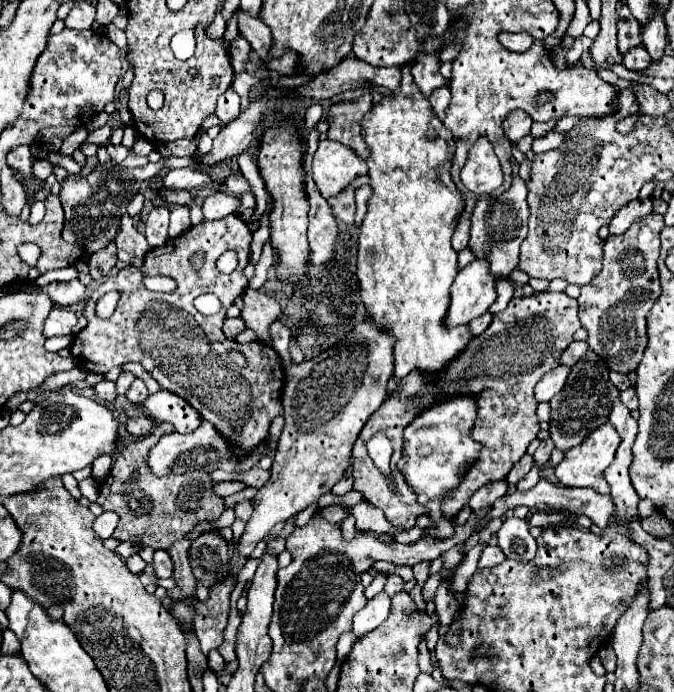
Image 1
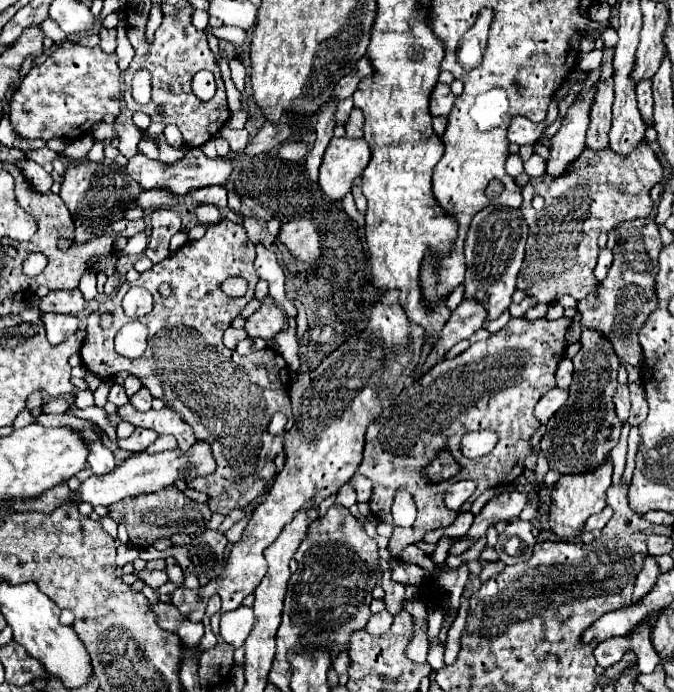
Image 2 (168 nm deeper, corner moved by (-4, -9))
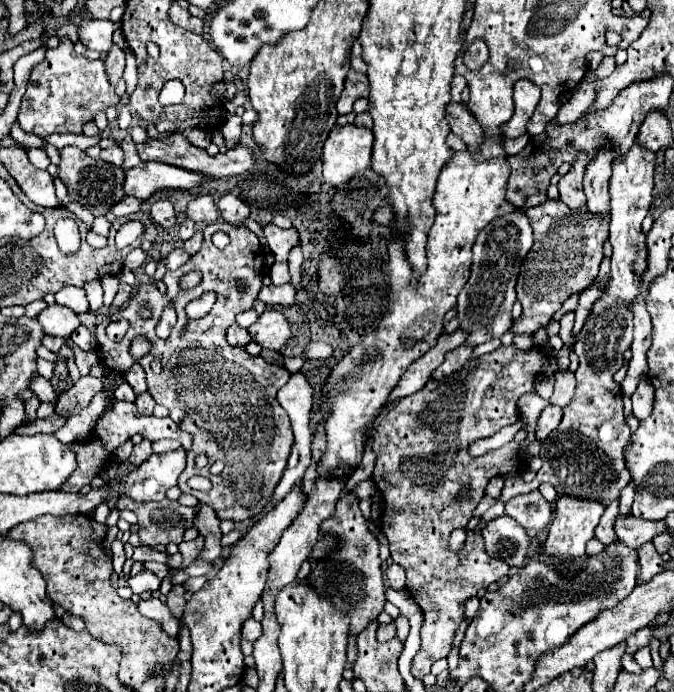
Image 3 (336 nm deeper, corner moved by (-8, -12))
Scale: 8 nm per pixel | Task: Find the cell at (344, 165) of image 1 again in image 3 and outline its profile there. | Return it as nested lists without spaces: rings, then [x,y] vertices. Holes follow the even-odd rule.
[[[336,124],[328,134],[322,154],[324,180],[330,186],[348,182],[356,172],[370,166],[374,136],[370,130],[356,124]]]

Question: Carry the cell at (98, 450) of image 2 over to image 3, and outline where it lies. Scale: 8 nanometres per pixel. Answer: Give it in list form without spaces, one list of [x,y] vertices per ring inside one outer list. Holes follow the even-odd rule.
[[[38,374],[32,376],[32,384],[30,384],[28,388],[38,396],[40,402],[50,402],[50,400],[54,400],[54,396],[56,396],[54,386],[50,384],[50,380],[46,380],[46,378],[38,376]]]

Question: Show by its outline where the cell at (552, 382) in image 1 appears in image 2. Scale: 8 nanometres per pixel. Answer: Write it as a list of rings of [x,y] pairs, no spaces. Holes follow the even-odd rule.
[[[554,387],[550,389],[538,403],[536,403],[536,419],[540,423],[546,423],[562,405],[564,401],[568,399],[568,389],[560,389],[560,387]]]

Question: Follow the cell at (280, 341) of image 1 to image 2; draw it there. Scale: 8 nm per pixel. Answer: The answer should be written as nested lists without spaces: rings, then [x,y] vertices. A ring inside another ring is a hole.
[[[262,243],[256,245],[256,273],[260,279],[268,281],[270,285],[270,297],[276,299],[286,315],[290,319],[296,317],[296,307],[284,297],[284,273],[282,273],[282,267],[278,265],[278,259],[276,259],[276,253],[266,249]]]

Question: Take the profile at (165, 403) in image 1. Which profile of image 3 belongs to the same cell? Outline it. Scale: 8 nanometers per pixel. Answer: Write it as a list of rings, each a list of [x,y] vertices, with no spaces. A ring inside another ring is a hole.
[[[114,402],[114,406],[98,418],[96,430],[94,430],[94,434],[92,434],[92,438],[90,438],[88,442],[74,442],[74,444],[70,444],[70,448],[76,452],[78,466],[76,466],[76,470],[72,472],[72,476],[60,486],[60,490],[64,490],[64,492],[80,492],[82,486],[90,484],[90,482],[108,466],[108,462],[110,462],[112,454],[116,452],[116,448],[118,448],[120,444],[124,444],[126,440],[130,440],[134,434],[140,434],[140,436],[148,438],[150,442],[154,442],[154,440],[164,440],[164,438],[172,438],[172,440],[178,440],[184,450],[188,450],[188,448],[192,446],[192,436],[188,436],[188,432],[182,432],[172,418],[144,416],[144,414],[140,414],[140,412],[136,410],[136,406],[130,404],[130,402]]]

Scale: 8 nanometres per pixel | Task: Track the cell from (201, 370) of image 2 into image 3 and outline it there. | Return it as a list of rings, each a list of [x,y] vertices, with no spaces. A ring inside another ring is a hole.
[[[216,222],[202,228],[202,248],[196,256],[192,256],[186,264],[182,264],[174,272],[164,274],[166,294],[160,294],[154,284],[142,284],[138,292],[130,298],[126,308],[120,310],[120,316],[130,322],[130,330],[120,342],[112,342],[106,336],[108,320],[98,324],[96,340],[98,340],[98,358],[100,362],[116,372],[126,374],[132,366],[130,344],[134,338],[144,336],[152,342],[150,352],[140,358],[140,366],[146,370],[148,392],[156,400],[170,410],[170,418],[184,430],[192,434],[192,448],[188,450],[188,464],[178,478],[178,488],[184,494],[196,496],[200,502],[208,502],[220,520],[242,522],[248,518],[258,516],[272,498],[274,488],[278,486],[284,470],[286,460],[290,456],[290,448],[294,444],[294,434],[290,426],[290,418],[286,410],[278,404],[276,394],[278,390],[290,380],[290,374],[284,366],[274,366],[264,362],[261,356],[250,356],[244,348],[234,348],[226,342],[226,330],[236,322],[236,314],[250,310],[258,292],[262,288],[262,270],[264,270],[264,256],[258,238],[248,228],[232,228],[226,222]],[[214,232],[226,232],[230,236],[230,244],[226,248],[216,248],[212,244]],[[198,270],[202,272],[204,280],[194,290],[180,290],[178,280],[182,274]],[[238,280],[244,280],[244,286],[238,286]],[[214,290],[216,304],[214,308],[200,320],[188,320],[184,314],[184,306],[198,298],[202,292]],[[174,300],[178,306],[178,322],[172,328],[166,340],[158,338],[154,326],[160,318],[164,306]],[[148,306],[152,310],[150,318],[140,318],[138,308]],[[182,328],[188,328],[182,332]],[[154,358],[162,360],[164,372],[154,374],[150,370],[150,362]],[[196,454],[208,456],[208,466],[198,470],[194,466]],[[222,460],[224,470],[214,476],[210,474],[210,466]],[[194,474],[206,476],[212,480],[212,488],[208,492],[198,492],[188,488],[188,478]]]

